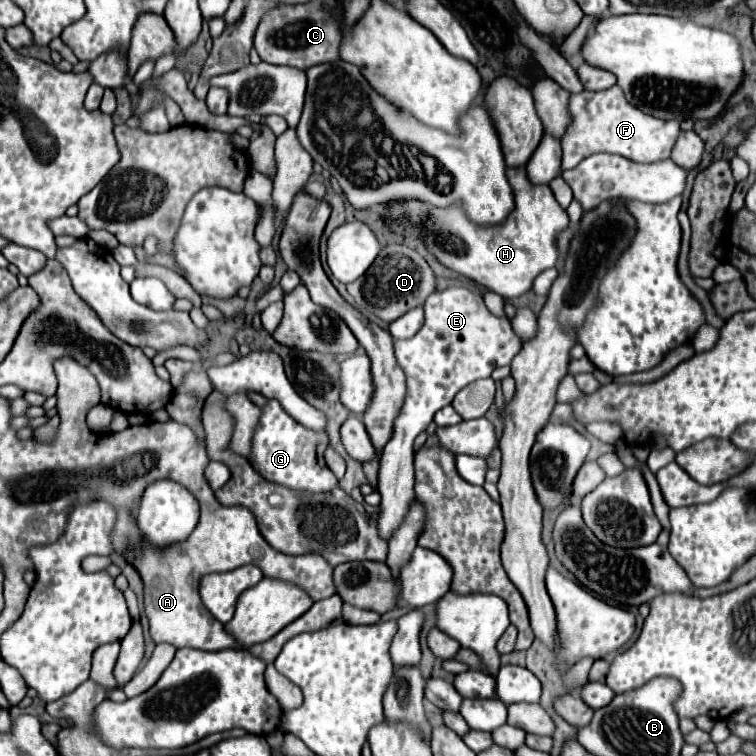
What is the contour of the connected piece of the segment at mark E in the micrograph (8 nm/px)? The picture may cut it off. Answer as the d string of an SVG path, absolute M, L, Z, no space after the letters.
M449 286L443 292L435 292L427 298L425 324L409 340L395 340L395 356L399 366L407 376L407 398L395 420L393 438L383 450L379 468L379 488L381 512L379 512L379 532L385 540L391 540L395 528L403 522L411 500L415 500L413 484L413 440L419 432L427 430L435 412L451 404L453 396L467 384L489 378L497 366L511 364L513 356L521 350L523 342L511 328L509 318L493 316L483 298L463 286Z

